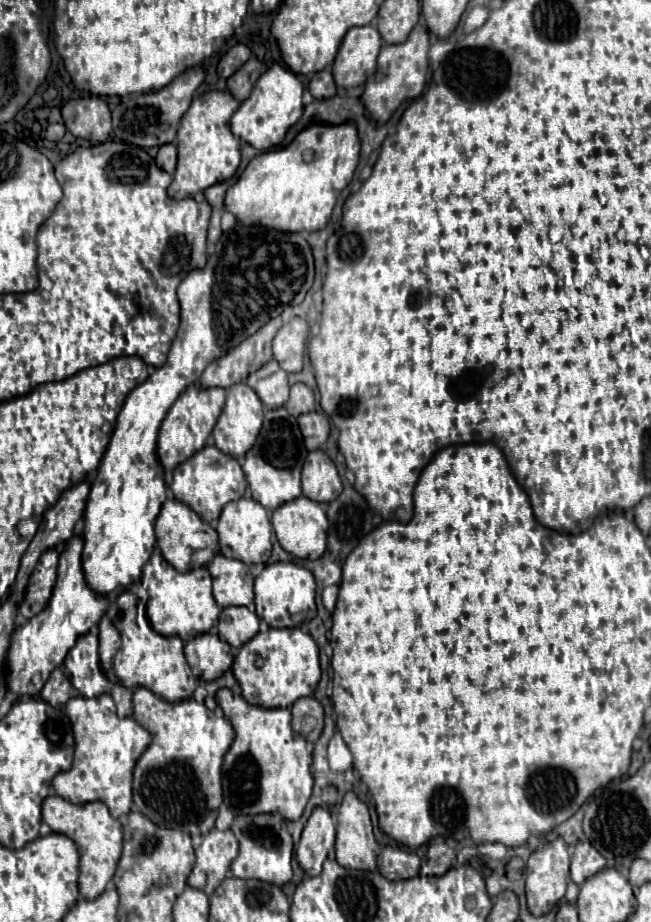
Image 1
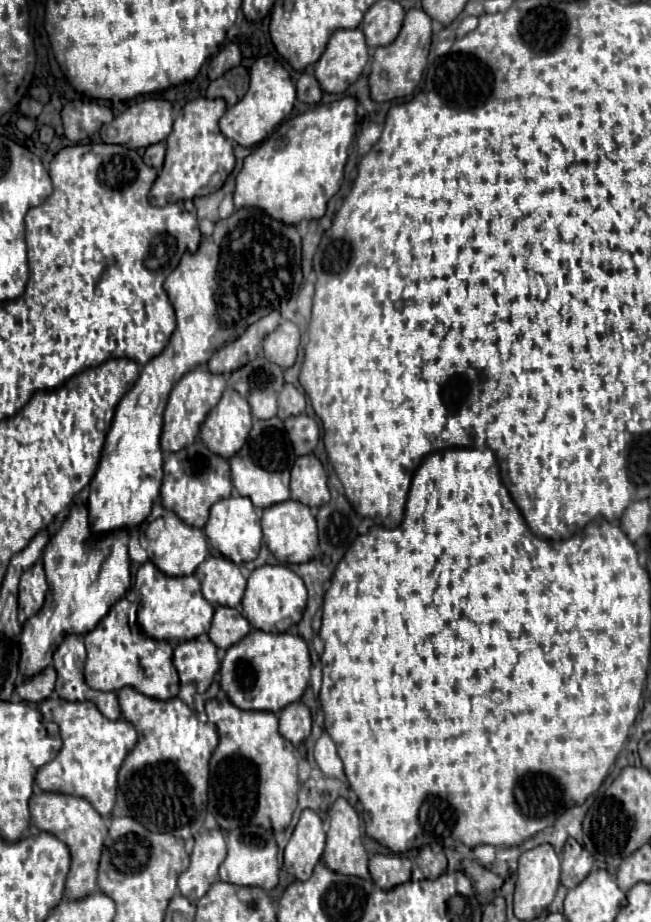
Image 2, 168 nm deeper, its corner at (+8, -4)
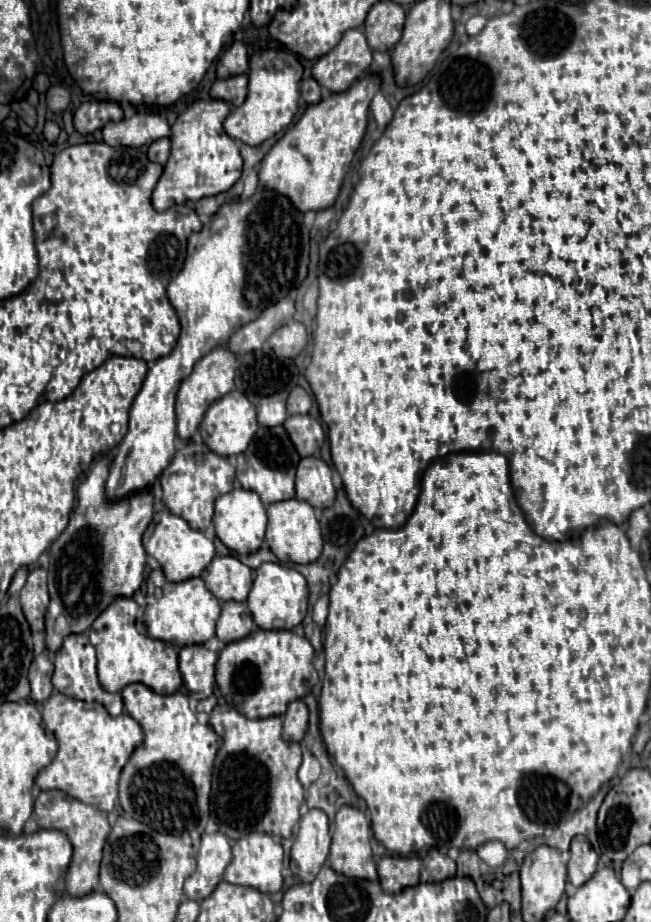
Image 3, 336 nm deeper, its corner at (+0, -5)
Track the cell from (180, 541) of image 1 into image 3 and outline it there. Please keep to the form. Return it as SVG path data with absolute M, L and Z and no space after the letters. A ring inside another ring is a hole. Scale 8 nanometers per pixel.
M164 509L162 513L156 513L150 529L144 533L144 549L150 557L154 557L160 563L166 579L172 583L200 577L202 569L208 567L216 555L214 543L208 537L204 537L202 531L190 529L182 517L172 515L168 509Z

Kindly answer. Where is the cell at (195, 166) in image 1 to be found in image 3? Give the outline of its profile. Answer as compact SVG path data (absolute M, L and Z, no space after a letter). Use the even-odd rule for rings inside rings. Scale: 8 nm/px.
M196 100L176 119L172 125L172 153L164 165L164 173L158 179L152 205L156 211L166 211L172 205L188 201L198 201L202 197L218 195L230 189L242 173L240 143L228 137L222 129L224 119L230 113L230 105L224 101Z

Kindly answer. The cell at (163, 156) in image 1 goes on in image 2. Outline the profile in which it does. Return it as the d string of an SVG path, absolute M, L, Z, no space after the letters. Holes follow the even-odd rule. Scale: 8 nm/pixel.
M158 142L158 144L152 144L146 148L144 152L144 162L156 170L162 170L162 164L164 164L164 156L166 156L166 144L164 142Z

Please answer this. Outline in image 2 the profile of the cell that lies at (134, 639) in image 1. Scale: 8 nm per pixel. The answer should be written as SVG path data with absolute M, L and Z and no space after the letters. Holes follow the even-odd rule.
M126 598L116 602L108 612L108 618L96 626L96 630L84 636L88 660L86 660L86 682L94 690L112 690L118 692L124 686L130 686L144 696L156 700L170 700L178 696L180 680L172 664L172 646L164 640L154 640L146 636L138 627L138 604Z

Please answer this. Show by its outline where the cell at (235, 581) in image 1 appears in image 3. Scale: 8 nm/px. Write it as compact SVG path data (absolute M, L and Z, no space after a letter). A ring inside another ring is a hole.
M216 555L202 571L202 579L220 601L246 601L252 587L252 571L232 555Z

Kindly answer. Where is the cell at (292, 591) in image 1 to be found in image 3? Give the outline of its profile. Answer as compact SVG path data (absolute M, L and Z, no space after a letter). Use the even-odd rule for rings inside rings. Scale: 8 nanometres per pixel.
M262 563L256 569L256 578L246 605L260 629L292 629L294 625L302 623L308 609L306 579L292 567L284 567L280 563Z

